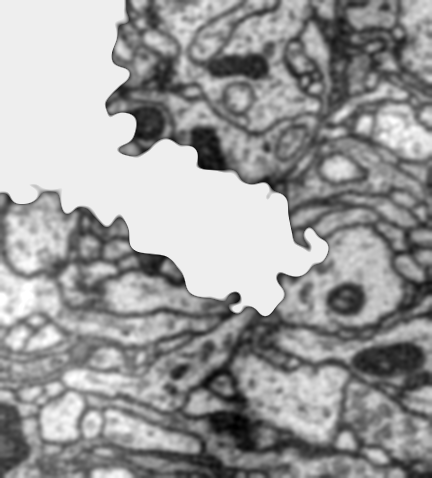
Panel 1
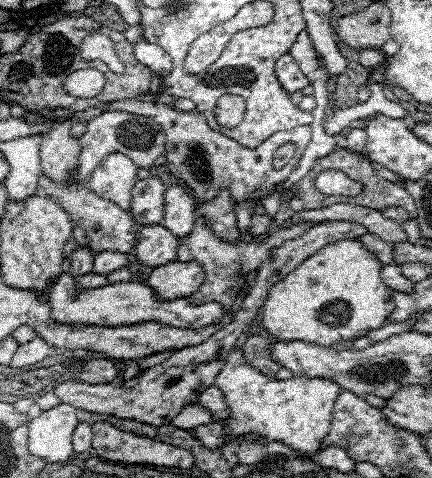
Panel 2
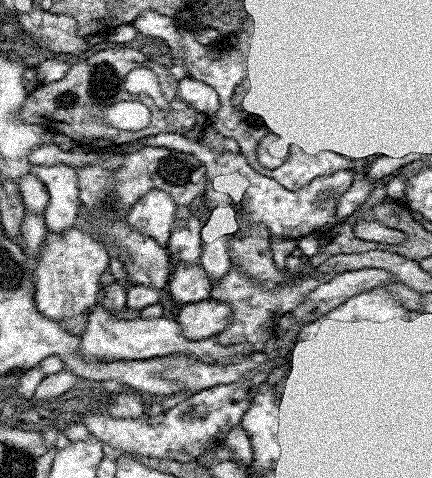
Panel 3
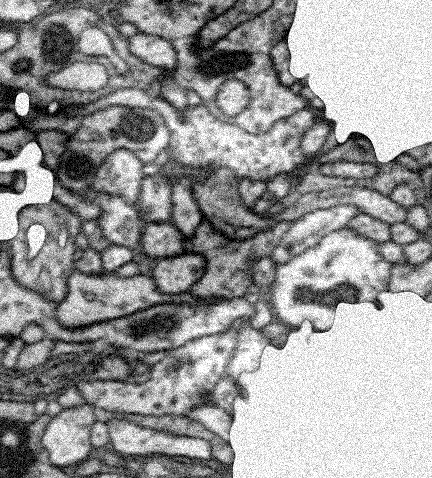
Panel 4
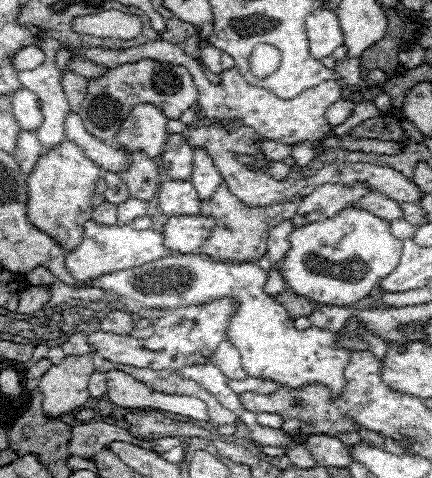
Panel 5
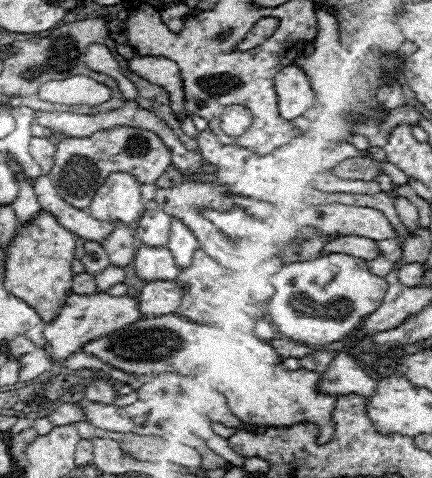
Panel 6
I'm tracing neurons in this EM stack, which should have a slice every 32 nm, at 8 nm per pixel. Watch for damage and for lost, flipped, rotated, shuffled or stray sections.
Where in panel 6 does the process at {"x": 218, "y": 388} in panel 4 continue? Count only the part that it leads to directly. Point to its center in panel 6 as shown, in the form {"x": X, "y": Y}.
{"x": 213, "y": 404}

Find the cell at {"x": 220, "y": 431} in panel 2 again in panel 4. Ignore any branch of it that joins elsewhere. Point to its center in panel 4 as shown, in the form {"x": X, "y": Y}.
{"x": 217, "y": 421}

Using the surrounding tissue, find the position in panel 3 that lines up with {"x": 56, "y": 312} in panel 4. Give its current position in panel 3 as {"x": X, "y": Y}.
{"x": 76, "y": 348}

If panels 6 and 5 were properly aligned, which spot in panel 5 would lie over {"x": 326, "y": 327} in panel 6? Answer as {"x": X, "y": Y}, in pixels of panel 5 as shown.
{"x": 339, "y": 286}

